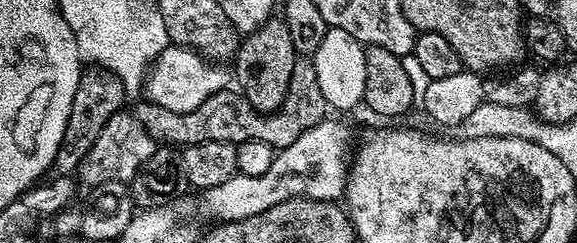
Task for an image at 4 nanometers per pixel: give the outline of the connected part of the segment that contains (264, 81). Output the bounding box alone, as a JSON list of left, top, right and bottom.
[234,18,297,114]

